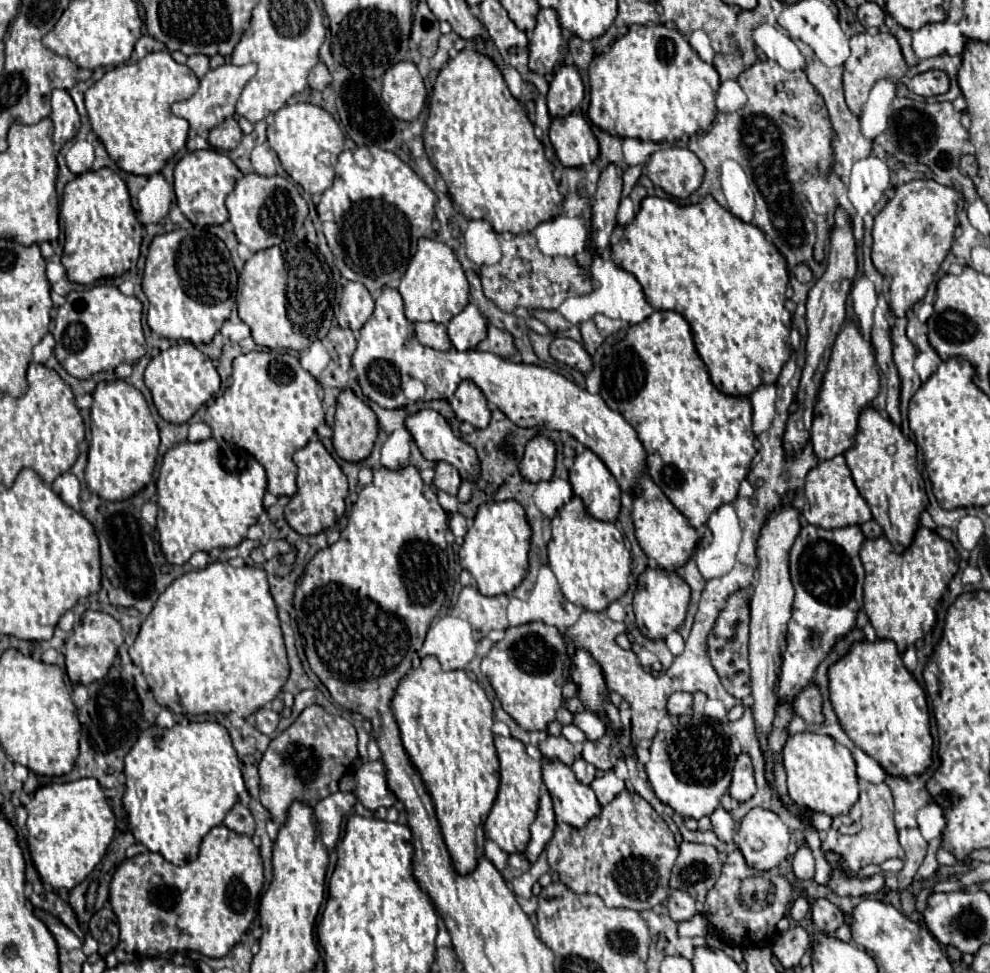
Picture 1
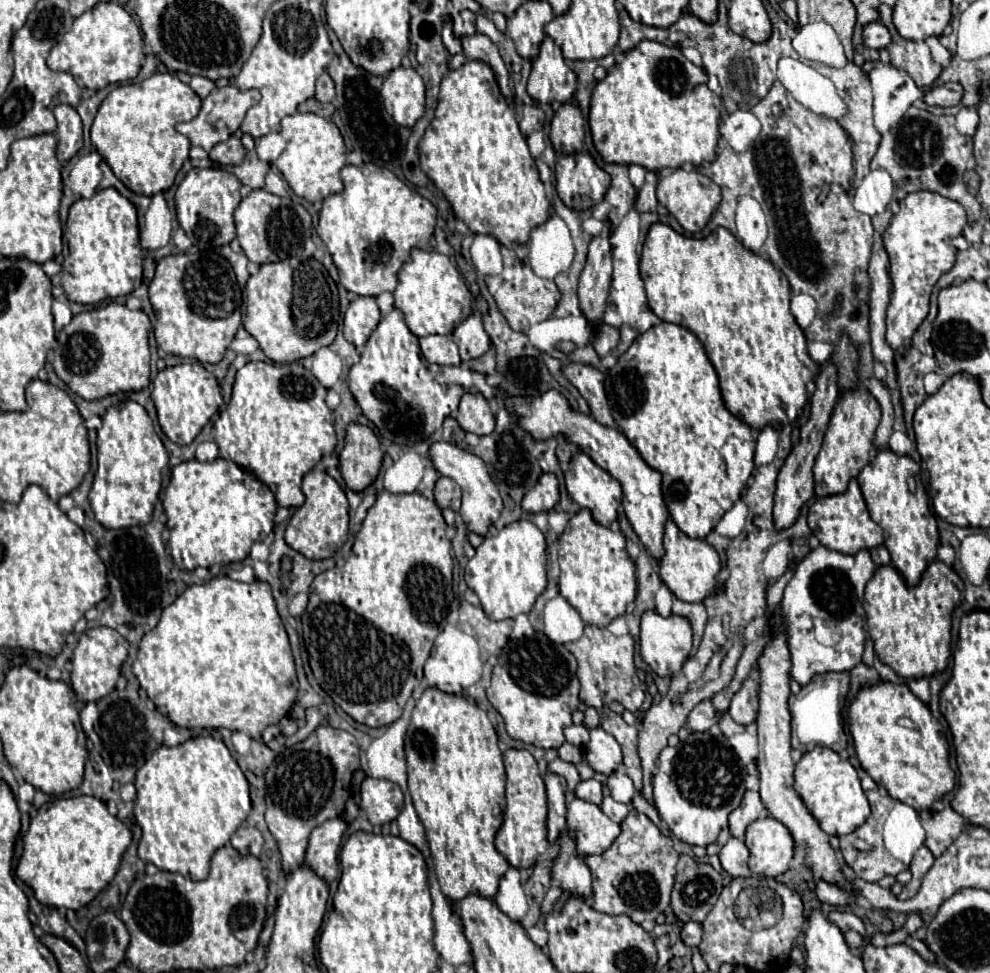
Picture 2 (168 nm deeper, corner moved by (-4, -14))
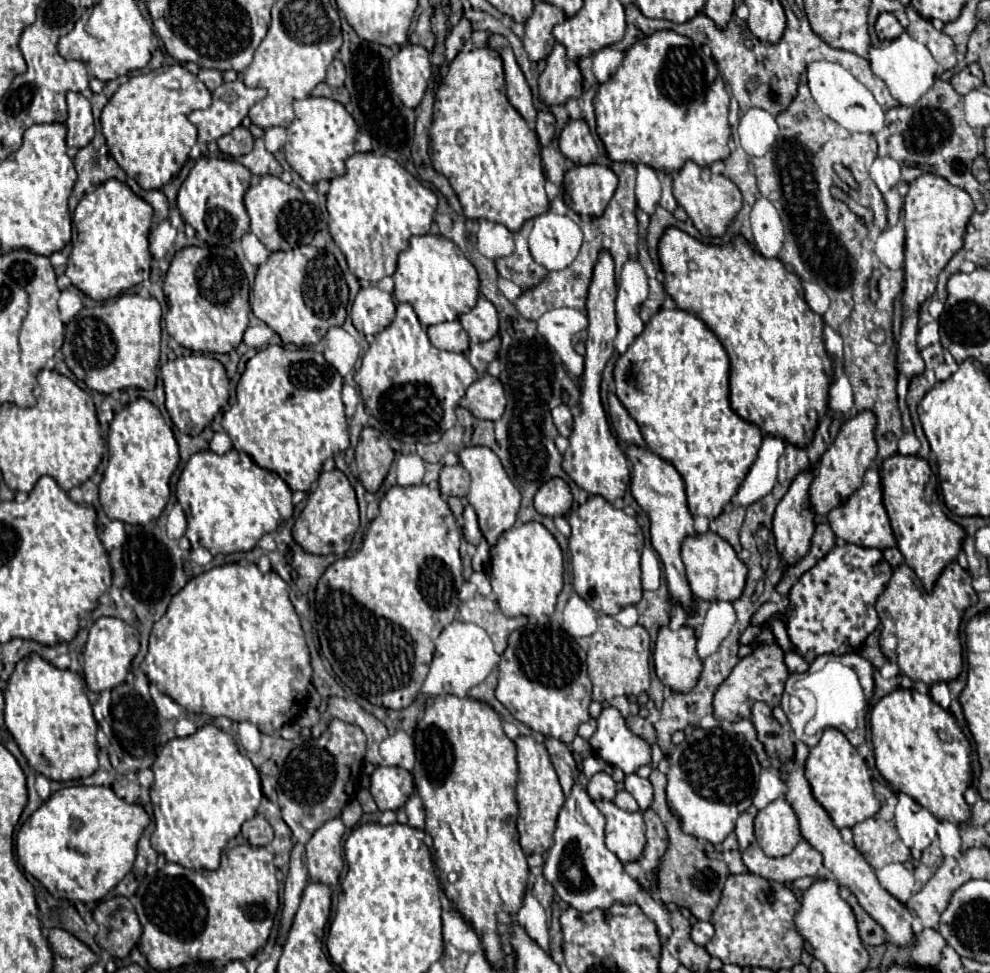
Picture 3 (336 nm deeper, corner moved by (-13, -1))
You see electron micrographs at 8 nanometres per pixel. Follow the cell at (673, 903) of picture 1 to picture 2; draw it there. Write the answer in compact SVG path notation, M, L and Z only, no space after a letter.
M693 921L685 923L683 929L681 929L681 939L683 939L683 943L687 943L687 945L693 947L693 949L701 943L701 935L703 935L701 925L699 925L699 923L693 923Z

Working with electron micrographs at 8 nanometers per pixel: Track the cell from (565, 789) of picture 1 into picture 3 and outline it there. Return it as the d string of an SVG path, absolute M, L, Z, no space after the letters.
M598 800L594 804L606 818L606 848L622 862L640 858L646 842L642 814L626 812L608 800Z

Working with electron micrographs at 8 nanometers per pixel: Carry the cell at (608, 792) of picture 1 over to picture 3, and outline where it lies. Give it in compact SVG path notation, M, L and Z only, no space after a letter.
M620 790L620 792L616 794L614 804L620 806L622 810L628 810L628 812L638 812L638 810L640 810L640 808L638 808L638 802L636 802L626 790Z

